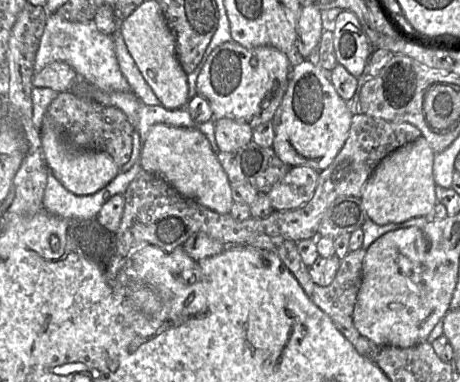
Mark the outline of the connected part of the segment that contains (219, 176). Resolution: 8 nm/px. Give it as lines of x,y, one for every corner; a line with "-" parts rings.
162,123
153,125
141,143
140,167
164,179
183,197
193,199
212,211
228,214
231,210
233,199
227,174
207,137
195,128
180,128

